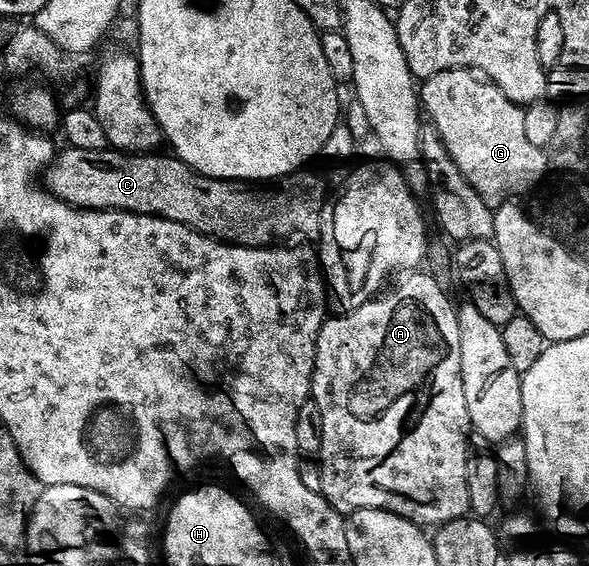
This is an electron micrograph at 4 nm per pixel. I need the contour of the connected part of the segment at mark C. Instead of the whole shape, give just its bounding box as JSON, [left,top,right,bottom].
[42,146,326,247]

